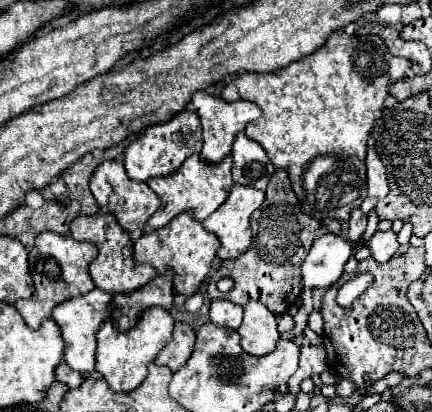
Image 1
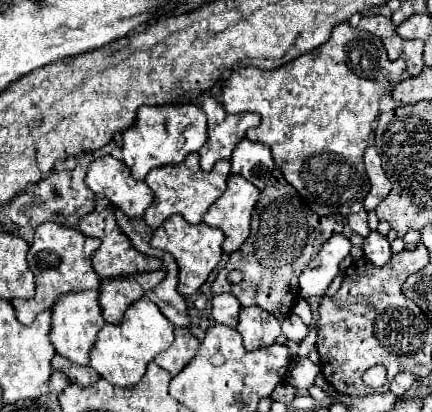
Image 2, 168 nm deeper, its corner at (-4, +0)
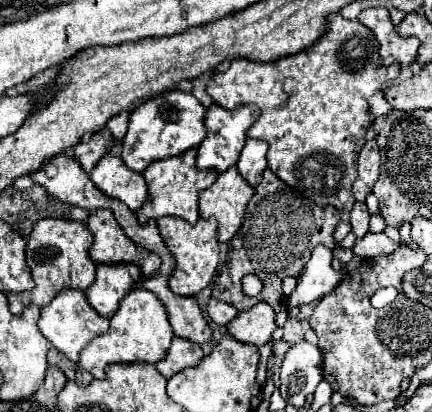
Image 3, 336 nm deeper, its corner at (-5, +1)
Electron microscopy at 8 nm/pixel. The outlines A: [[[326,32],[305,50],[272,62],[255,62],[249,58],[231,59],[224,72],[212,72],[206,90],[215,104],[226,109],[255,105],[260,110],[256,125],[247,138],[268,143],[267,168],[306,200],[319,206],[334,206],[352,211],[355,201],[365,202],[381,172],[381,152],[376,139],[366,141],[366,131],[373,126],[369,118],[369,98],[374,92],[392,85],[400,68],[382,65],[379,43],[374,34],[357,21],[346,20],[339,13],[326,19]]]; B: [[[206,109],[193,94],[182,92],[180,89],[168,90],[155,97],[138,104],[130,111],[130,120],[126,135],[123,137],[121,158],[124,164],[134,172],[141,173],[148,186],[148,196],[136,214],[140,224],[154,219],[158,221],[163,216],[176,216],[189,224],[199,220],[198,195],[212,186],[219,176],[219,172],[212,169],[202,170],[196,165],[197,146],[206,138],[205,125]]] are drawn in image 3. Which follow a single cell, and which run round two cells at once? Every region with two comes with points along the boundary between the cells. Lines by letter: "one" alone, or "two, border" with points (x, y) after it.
A: two, border (366, 142), (357, 153), (356, 177), (351, 184), (351, 193), (355, 200)
B: two, border (196, 147), (190, 147), (178, 155), (156, 159), (141, 173)

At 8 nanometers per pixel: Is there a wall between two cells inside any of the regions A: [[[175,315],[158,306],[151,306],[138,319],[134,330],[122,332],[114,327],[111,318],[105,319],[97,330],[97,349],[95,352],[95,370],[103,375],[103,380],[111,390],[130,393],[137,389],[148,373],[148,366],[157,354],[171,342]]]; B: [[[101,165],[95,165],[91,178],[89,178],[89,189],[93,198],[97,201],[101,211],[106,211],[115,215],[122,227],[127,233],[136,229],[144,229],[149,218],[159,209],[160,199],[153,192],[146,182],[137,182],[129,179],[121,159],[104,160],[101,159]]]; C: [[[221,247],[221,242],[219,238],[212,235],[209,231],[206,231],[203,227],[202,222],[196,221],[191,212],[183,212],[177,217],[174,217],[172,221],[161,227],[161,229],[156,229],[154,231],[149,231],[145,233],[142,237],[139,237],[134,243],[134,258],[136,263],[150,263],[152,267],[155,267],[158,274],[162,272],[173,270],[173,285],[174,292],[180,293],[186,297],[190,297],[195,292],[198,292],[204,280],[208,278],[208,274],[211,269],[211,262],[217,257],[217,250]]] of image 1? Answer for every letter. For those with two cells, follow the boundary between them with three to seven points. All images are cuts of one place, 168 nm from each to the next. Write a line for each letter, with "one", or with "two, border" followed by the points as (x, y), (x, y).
A: one
B: one
C: one

